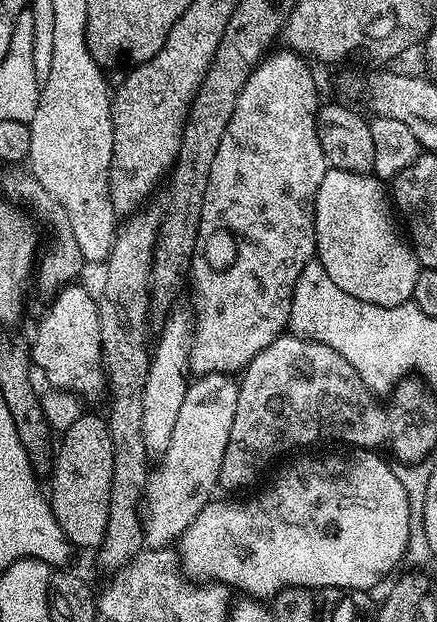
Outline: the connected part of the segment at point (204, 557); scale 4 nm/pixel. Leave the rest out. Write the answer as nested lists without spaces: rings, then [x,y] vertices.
[[[350,448],[345,452],[347,454],[326,454],[323,458],[296,459],[291,466],[283,468],[282,475],[279,476],[275,486],[268,487],[263,494],[258,494],[255,498],[248,499],[247,502],[218,502],[219,500],[207,502],[205,508],[196,516],[196,520],[192,520],[192,524],[182,533],[181,538],[176,543],[176,553],[182,573],[199,584],[208,582],[225,584],[231,591],[242,590],[238,592],[246,596],[253,596],[258,600],[269,599],[289,586],[309,586],[311,588],[336,586],[343,592],[373,591],[373,586],[381,578],[388,577],[387,579],[389,579],[395,573],[393,570],[397,568],[398,561],[401,563],[406,557],[406,545],[410,535],[408,492],[404,492],[404,484],[400,484],[397,469],[393,465],[390,467],[378,455],[381,453],[357,448]]]

